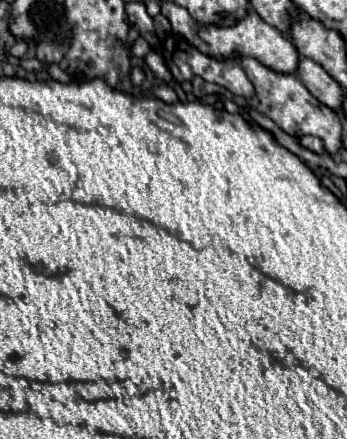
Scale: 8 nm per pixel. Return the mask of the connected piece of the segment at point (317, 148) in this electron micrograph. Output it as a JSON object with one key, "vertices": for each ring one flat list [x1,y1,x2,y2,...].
{"vertices":[[303,136,299,142,301,142,307,150,311,150,311,152,315,152,315,154,325,154,323,142,321,142,319,138,315,138,315,136]]}

